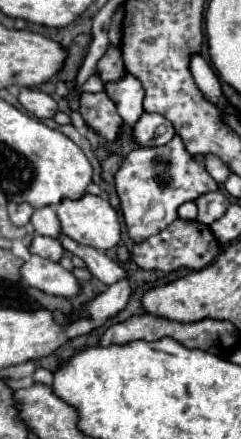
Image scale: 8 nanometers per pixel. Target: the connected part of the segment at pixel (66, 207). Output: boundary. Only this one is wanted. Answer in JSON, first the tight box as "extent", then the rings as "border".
{"extent":[56,193,120,249],"border":[[[84,193],[80,199],[62,199],[56,215],[60,219],[62,233],[72,237],[76,243],[90,245],[94,249],[112,249],[120,243],[120,223],[118,223],[118,213],[112,209],[112,205],[96,195]]]}

